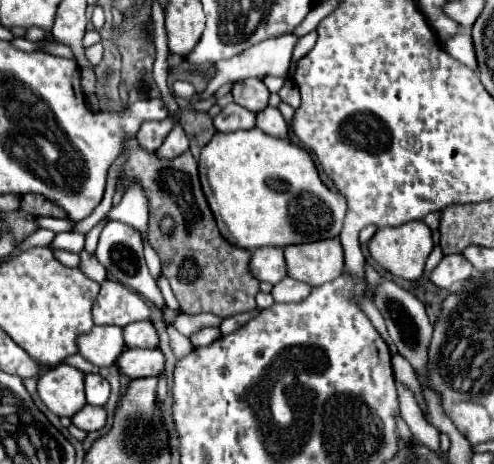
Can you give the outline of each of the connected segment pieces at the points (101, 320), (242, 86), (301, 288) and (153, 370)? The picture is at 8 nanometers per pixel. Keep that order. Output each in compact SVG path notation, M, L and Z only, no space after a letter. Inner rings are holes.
M105 279L101 283L101 291L93 303L95 325L125 327L143 319L149 319L149 307L141 295L113 279Z
M245 79L235 83L233 87L233 99L237 105L249 109L249 111L261 111L267 107L269 101L269 89L261 79Z
M285 277L283 281L279 281L271 295L275 301L303 301L307 295L309 295L311 287L303 281L297 281L293 277Z
M129 349L121 355L117 367L131 379L157 377L165 369L165 355L161 349Z

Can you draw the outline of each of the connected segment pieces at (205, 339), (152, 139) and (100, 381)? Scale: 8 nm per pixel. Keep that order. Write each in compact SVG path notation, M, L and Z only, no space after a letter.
M207 327L207 329L201 329L199 333L195 333L193 337L191 337L191 343L195 345L195 347L203 347L203 345L209 345L209 343L213 343L215 339L219 339L221 337L221 331L218 327Z
M163 119L163 121L143 121L139 131L137 131L137 139L141 143L143 149L149 151L157 151L163 143L163 139L167 137L167 133L171 131L175 119Z
M85 375L85 393L87 393L87 403L89 405L99 405L103 407L109 399L111 385L101 377L101 375Z

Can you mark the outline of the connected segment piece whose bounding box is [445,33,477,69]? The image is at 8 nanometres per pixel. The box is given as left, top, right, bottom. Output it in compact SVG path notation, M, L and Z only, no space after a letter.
M461 33L461 37L453 37L453 41L447 41L445 43L445 49L461 63L469 65L471 69L477 67L477 59L475 59L475 53L473 53L473 41L469 35Z

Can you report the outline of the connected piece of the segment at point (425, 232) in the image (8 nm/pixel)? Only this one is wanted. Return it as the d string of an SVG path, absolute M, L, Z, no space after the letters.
M411 221L409 225L401 225L401 227L379 229L373 235L373 239L369 241L369 253L371 253L371 257L379 265L383 265L389 273L393 273L395 277L409 279L409 281L415 281L415 279L419 279L423 275L425 261L427 261L431 249L433 249L431 229L423 221Z

